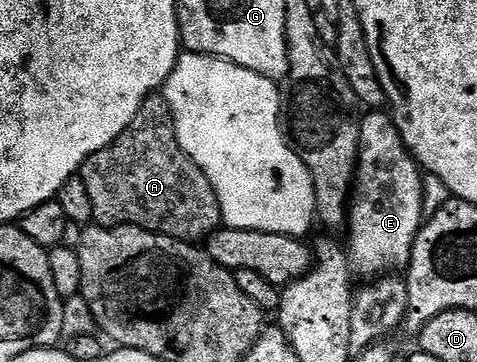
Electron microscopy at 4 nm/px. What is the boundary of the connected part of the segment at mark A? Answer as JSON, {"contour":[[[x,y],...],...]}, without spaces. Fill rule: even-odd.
{"contour":[[[161,93],[145,99],[121,136],[85,160],[79,178],[87,185],[93,218],[103,227],[126,223],[196,244],[208,240],[223,223],[215,189],[179,145],[169,102]]]}

